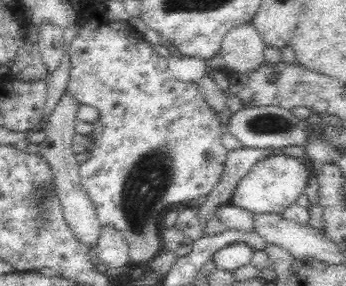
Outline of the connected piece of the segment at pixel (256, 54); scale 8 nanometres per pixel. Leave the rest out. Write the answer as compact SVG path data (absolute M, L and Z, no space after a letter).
M252 23L227 31L221 41L222 65L230 73L251 73L264 63L265 44Z

